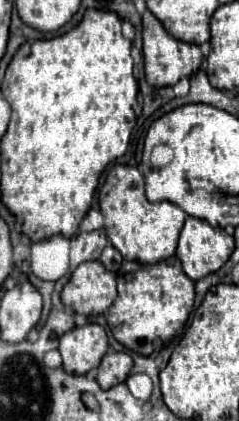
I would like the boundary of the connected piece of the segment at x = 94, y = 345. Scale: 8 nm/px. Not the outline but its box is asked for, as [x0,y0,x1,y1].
[59,323,107,375]

